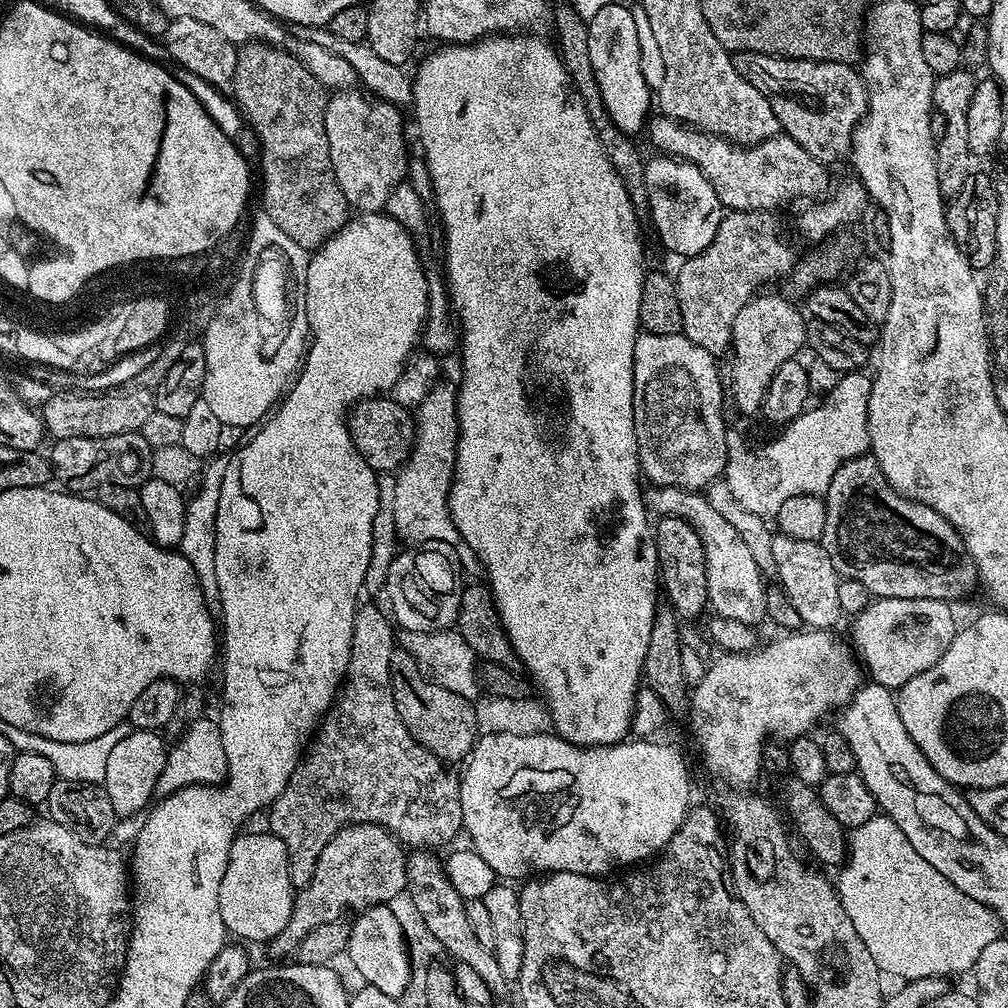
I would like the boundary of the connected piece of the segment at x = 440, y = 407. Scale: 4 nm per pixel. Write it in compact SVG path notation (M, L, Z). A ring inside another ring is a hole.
M437 382L430 394L426 394L420 407L415 409L416 443L412 445L412 453L396 476L394 522L397 537L403 543L405 540L405 545L446 542L446 546L454 550L461 573L465 577L476 578L482 572L480 559L458 534L448 509L448 491L452 488L452 476L456 472L456 442L460 424L456 420L457 389L444 383Z

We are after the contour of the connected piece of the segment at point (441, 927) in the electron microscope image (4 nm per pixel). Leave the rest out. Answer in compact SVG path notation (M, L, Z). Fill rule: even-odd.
M435 851L416 852L407 857L408 862L408 886L412 893L415 905L422 914L427 930L430 930L434 938L440 944L445 953L453 956L452 960L457 964L470 966L485 982L492 992L493 997L500 998L507 988L509 981L505 980L502 969L498 967L498 958L492 949L482 946L474 930L470 927L470 918L466 918L466 901L454 890L450 878L444 873L444 866Z

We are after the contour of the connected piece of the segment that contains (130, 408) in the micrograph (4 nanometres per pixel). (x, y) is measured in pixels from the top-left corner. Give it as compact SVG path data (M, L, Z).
M138 384L104 393L62 390L49 396L52 397L42 407L42 419L45 431L56 440L112 437L114 434L141 431L146 419L155 411L155 393Z

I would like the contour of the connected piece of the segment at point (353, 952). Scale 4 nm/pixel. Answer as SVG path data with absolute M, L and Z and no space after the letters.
M377 906L366 908L355 917L356 921L351 921L348 929L348 950L346 960L356 967L356 972L361 976L364 984L373 984L382 994L400 998L409 991L409 985L412 978L411 961L409 960L409 945L405 941L404 930L398 924L394 914L388 906Z

